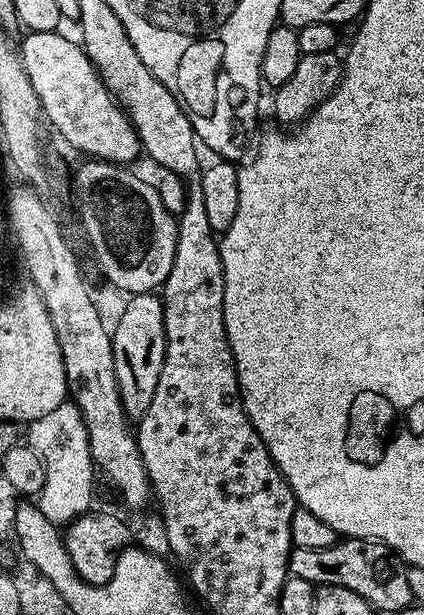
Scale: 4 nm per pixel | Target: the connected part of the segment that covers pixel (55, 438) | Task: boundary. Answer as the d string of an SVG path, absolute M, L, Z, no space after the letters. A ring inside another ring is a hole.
M64 401L57 409L38 418L28 426L27 443L45 464L46 481L37 497L37 505L46 519L56 525L66 525L86 514L92 508L95 466L79 407L74 402Z

